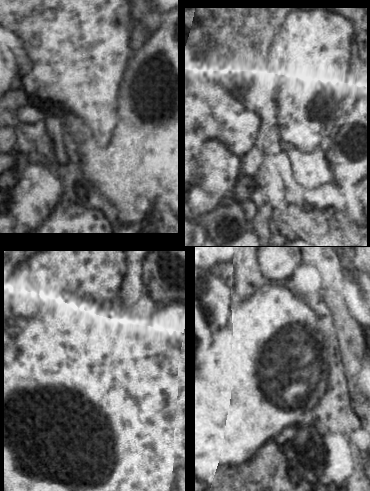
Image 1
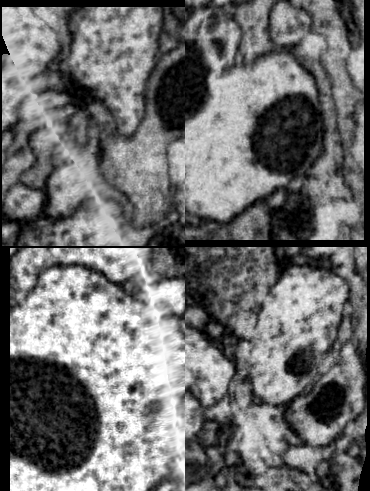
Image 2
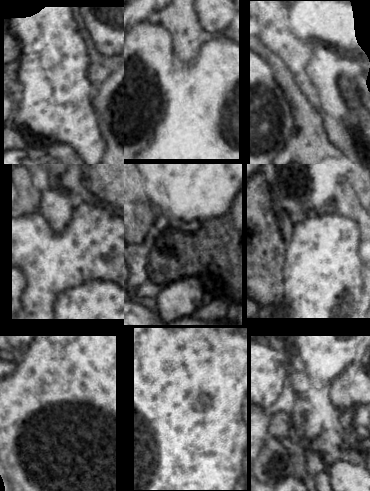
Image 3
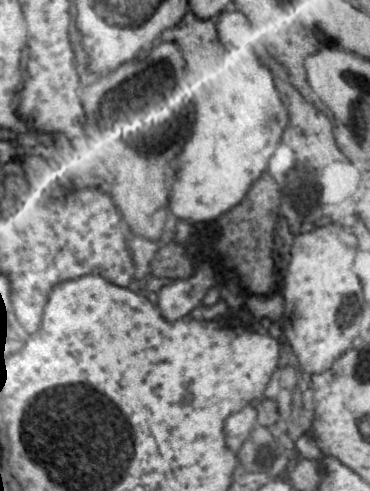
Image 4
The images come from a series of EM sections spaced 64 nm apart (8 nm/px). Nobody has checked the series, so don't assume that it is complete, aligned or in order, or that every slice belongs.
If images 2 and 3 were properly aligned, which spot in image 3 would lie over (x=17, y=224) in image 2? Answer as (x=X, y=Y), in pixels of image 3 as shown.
(x=22, y=260)

